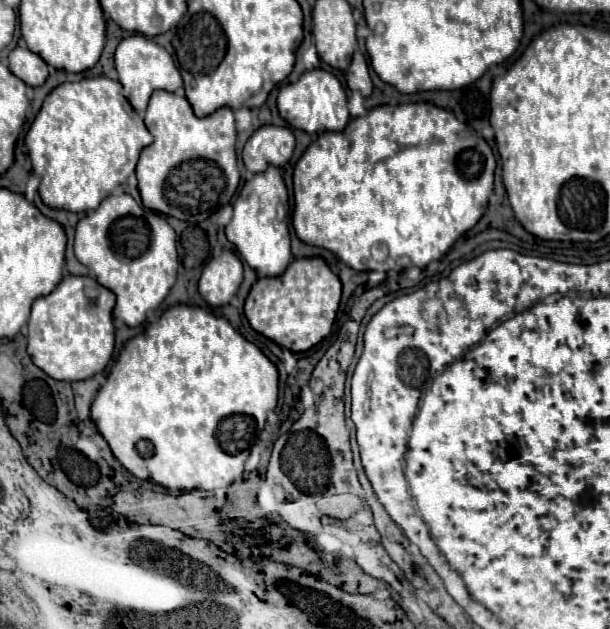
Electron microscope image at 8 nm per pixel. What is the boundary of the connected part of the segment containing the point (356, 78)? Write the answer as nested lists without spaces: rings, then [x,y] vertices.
[[[355,51],[351,67],[347,71],[347,87],[351,91],[359,91],[363,97],[369,97],[373,91],[373,83],[369,77],[369,67],[365,57],[361,55],[361,51]]]

